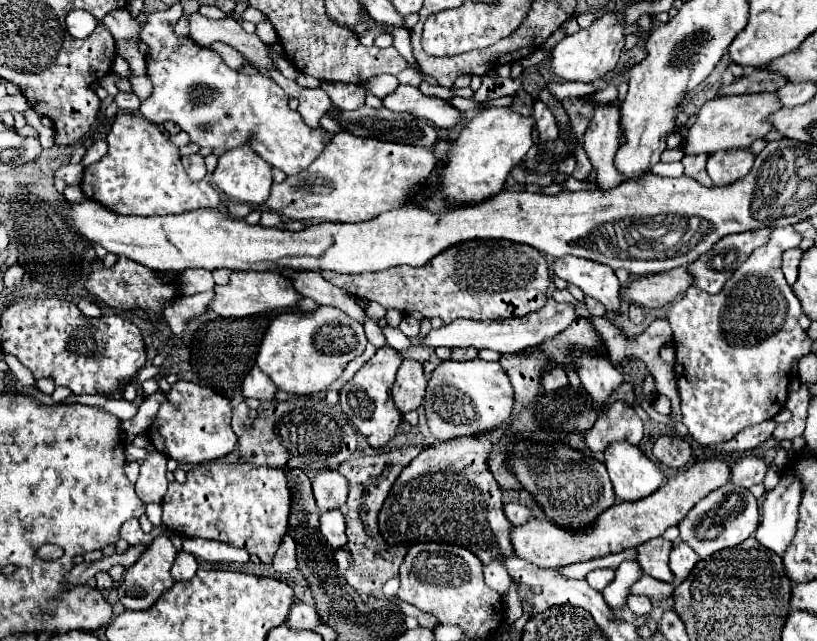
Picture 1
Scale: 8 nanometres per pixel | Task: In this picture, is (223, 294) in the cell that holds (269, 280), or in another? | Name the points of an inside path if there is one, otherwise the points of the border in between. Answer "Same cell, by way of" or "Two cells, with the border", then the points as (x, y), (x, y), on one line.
Same cell, by way of (248, 290)

